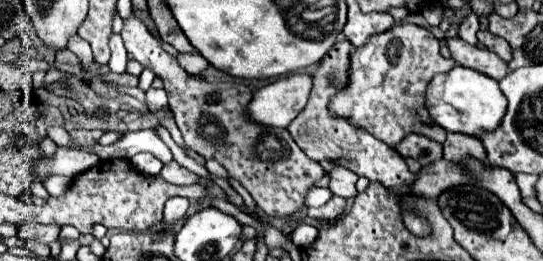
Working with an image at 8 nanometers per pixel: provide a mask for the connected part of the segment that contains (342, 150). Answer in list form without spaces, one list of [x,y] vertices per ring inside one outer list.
[[[340,39],[336,41],[336,45],[332,45],[332,49],[322,57],[322,61],[318,63],[316,71],[310,75],[312,77],[312,93],[310,99],[306,103],[306,107],[302,109],[300,119],[294,119],[288,125],[288,131],[292,135],[292,139],[298,143],[298,147],[314,161],[336,161],[346,169],[352,169],[356,175],[360,177],[368,177],[370,181],[378,181],[384,187],[390,187],[396,193],[410,193],[408,187],[414,181],[414,175],[408,171],[404,159],[400,157],[400,153],[396,153],[392,147],[388,147],[386,143],[378,141],[376,137],[372,137],[368,131],[352,125],[348,119],[344,117],[336,117],[330,111],[330,101],[332,97],[346,89],[348,85],[348,77],[350,77],[350,53],[352,53],[352,43],[348,39]]]

